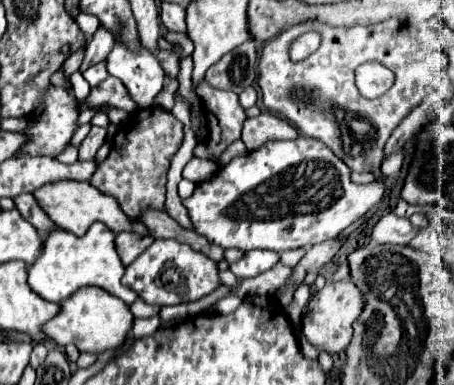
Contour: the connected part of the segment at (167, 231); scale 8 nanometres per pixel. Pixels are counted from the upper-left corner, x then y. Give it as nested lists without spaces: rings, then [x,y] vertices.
[[[145,211],[143,213],[143,223],[147,225],[147,229],[151,231],[151,235],[155,239],[175,239],[175,241],[185,243],[185,245],[193,247],[195,251],[207,255],[209,259],[215,259],[215,261],[223,259],[223,249],[221,247],[215,247],[213,243],[209,243],[201,235],[197,235],[195,231],[183,229],[169,215],[165,215],[161,211]]]

